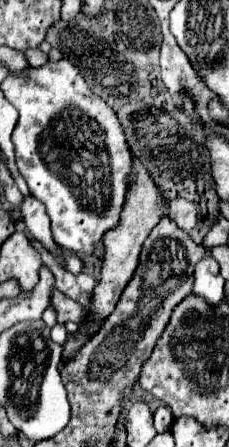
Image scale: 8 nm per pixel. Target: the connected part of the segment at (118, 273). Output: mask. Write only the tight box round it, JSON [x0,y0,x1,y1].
[87,158,197,322]

